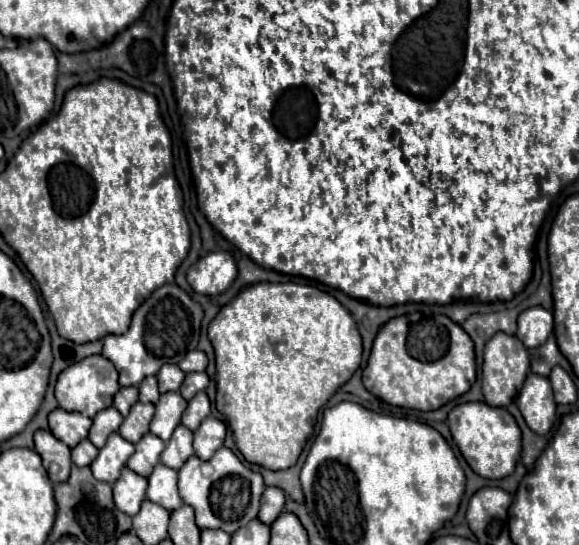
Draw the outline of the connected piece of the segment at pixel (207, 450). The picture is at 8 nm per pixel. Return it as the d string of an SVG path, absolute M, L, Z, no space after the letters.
M207 417L207 421L203 421L199 425L199 429L195 431L195 437L193 437L195 455L201 461L211 459L213 453L223 447L223 439L225 439L225 425L223 425L223 421L219 421L215 417Z

